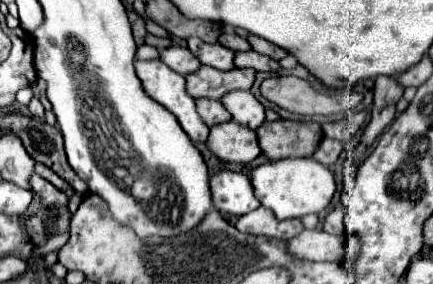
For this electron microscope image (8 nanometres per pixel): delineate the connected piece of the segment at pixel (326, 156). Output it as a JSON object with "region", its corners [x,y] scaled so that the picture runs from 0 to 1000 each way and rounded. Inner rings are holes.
{"region":[[[746,486],[741,507],[737,507],[737,521],[727,528],[723,556],[727,556],[732,570],[751,577],[751,585],[764,585],[764,577],[778,570],[778,556],[788,549],[788,535],[792,535],[792,500],[764,493],[764,486]]]}

